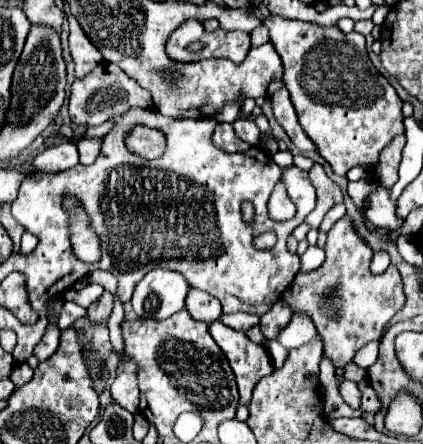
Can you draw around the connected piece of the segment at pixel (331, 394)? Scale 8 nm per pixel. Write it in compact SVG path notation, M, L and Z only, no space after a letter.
M323 355L321 359L321 391L325 397L325 415L327 417L361 417L363 411L361 409L351 409L343 397L339 395L337 383L335 383L335 365L331 363L331 359L327 355Z

